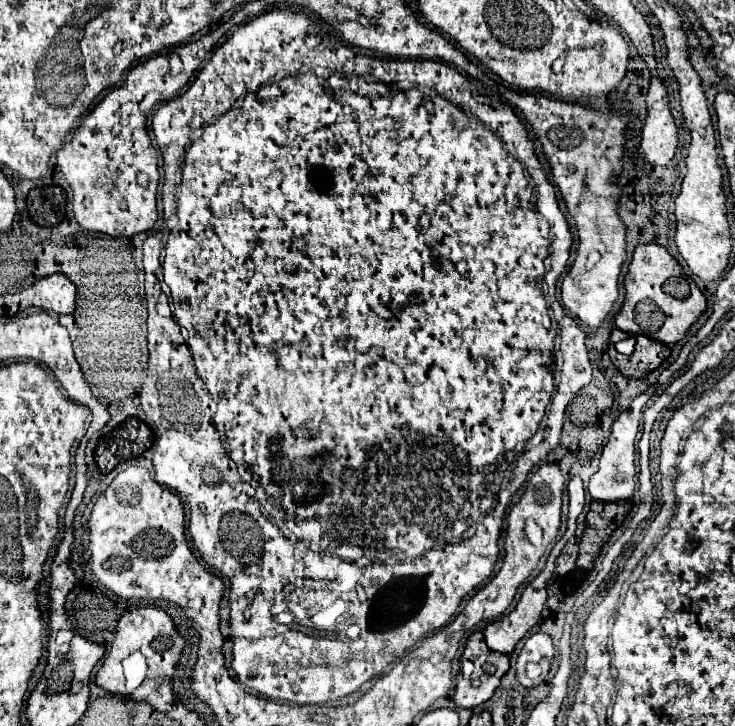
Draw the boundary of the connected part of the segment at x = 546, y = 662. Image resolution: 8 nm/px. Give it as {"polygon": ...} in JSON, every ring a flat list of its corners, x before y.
{"polygon":[[547,633,531,635,516,661,516,679,526,688,541,684,551,669,553,657,555,647]]}

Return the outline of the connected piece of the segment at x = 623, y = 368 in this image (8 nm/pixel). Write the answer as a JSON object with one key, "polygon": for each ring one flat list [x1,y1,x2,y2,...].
{"polygon":[[637,335,635,337,635,351,631,357,627,355,621,355,615,351,613,343,609,347,609,357,613,361,613,365,625,375,625,377,631,377,631,379,643,379,647,377,653,369,657,369,667,357,671,355,669,347,661,345,661,343,655,343,653,339,647,339,643,335]]}

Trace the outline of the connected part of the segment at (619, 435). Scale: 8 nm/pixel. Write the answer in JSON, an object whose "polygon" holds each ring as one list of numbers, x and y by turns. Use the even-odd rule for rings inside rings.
{"polygon":[[651,389,641,393,639,397,635,397,631,407,627,411,623,411,617,417,617,421,613,423,613,431,609,435,609,441,603,447,599,471,589,481,589,493,591,493,593,499,597,499,597,501,631,499,631,495,635,491,635,485,637,485,637,479,635,479,635,435,639,431,643,407,647,405,649,397,651,397]]}

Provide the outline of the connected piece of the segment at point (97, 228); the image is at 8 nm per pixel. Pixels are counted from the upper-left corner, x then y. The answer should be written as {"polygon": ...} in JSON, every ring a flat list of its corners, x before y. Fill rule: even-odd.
{"polygon":[[219,29,185,45,175,47,181,57,183,69,171,75,169,57,151,57,127,73,121,87,113,89,97,107,81,121,73,139,57,151,57,164,53,183,59,179,65,187,73,189,73,215,85,231,105,233,111,237,131,237,151,231,157,221,157,151,147,135,147,115,139,109,141,99,151,91,161,91,161,101,169,101,183,89,205,61,207,53,217,45],[137,173,147,173,149,183,137,185]]}

